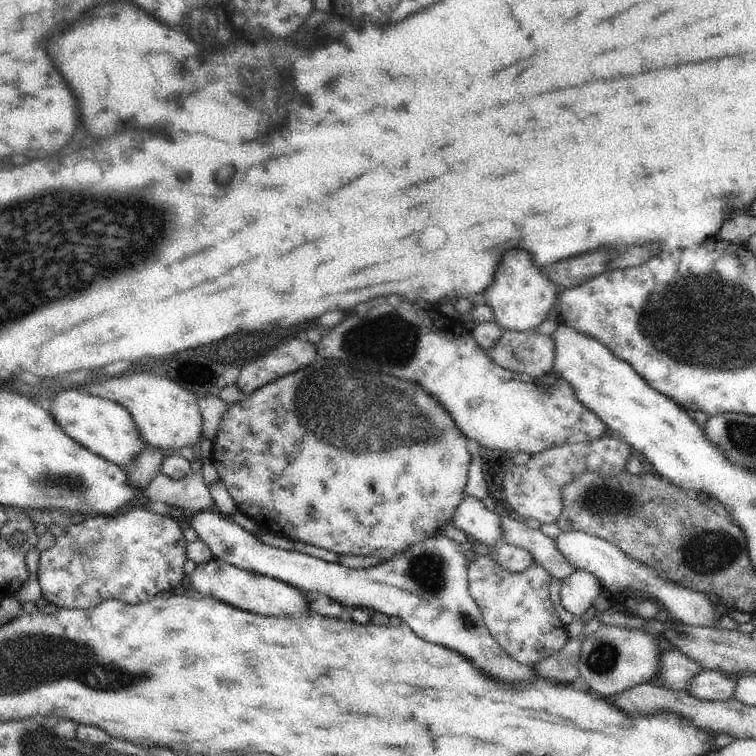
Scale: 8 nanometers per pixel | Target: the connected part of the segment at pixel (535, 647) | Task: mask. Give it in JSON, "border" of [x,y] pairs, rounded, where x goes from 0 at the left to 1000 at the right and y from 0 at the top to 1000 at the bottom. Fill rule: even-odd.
{"border":[[[644,728],[643,734],[638,729],[623,737],[618,758],[622,788],[632,800],[651,844],[688,878],[712,878],[735,865],[753,848],[750,828],[743,825],[728,791],[730,763],[709,745],[677,759],[675,754],[667,754]]]}

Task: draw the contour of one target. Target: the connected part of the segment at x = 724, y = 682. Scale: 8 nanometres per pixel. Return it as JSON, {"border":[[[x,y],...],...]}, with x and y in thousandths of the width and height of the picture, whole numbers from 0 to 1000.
{"border":[[[934,885],[915,897],[910,917],[915,918],[918,923],[926,923],[926,926],[966,925],[974,902],[976,902],[976,896],[971,894],[971,892],[964,896],[955,886]]]}

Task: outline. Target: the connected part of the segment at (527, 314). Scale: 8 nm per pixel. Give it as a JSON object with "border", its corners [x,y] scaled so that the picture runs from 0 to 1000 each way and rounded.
{"border":[[[672,333],[667,339],[667,349],[661,349],[656,360],[656,370],[640,386],[640,397],[653,415],[653,423],[668,437],[696,439],[708,437],[734,415],[742,382],[726,368],[726,362],[714,362],[712,354],[704,352],[696,333]]]}

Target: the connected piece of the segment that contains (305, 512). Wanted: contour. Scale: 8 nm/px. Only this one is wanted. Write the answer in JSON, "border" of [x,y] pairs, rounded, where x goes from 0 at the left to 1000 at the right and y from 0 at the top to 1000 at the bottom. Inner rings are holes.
{"border":[[[418,472],[418,479],[407,487],[351,508],[320,530],[306,536],[288,567],[290,574],[282,583],[278,607],[313,675],[332,685],[349,702],[429,725],[447,735],[497,735],[504,741],[521,738],[540,722],[566,714],[587,693],[597,690],[603,672],[616,656],[614,646],[624,603],[616,591],[616,577],[606,569],[587,537],[550,505],[537,505],[508,492],[471,492],[463,481],[452,481],[450,476]]]}

